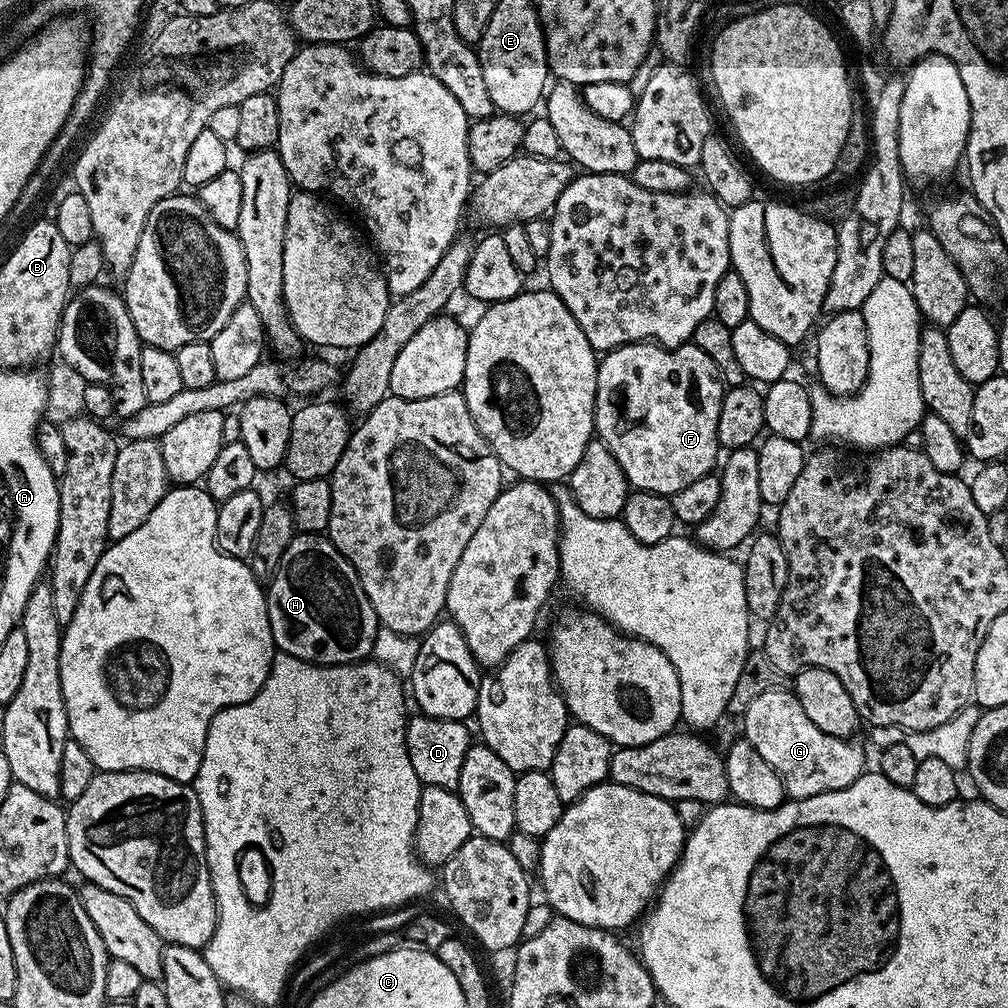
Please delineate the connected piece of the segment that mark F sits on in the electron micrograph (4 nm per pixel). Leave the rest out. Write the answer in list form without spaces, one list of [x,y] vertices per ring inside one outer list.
[[[655,342],[627,344],[603,353],[599,357],[596,369],[598,370],[598,382],[596,383],[596,427],[594,432],[610,450],[610,454],[614,454],[614,458],[622,466],[628,483],[633,489],[641,492],[657,492],[671,498],[678,490],[682,490],[682,486],[687,486],[689,482],[695,482],[697,478],[709,475],[717,467],[718,457],[722,452],[718,442],[718,414],[726,385],[721,380],[720,371],[716,369],[714,362],[710,362],[710,358],[706,358],[706,354],[702,354],[702,350],[698,350],[696,344],[685,342],[679,348],[662,348]]]

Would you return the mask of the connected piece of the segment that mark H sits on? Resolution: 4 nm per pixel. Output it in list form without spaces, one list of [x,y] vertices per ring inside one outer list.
[[[297,534],[292,537],[274,578],[267,585],[266,595],[270,630],[280,652],[309,660],[311,664],[354,664],[373,655],[372,647],[378,629],[374,606],[370,606],[370,598],[366,598],[362,590],[362,582],[354,566],[350,566],[331,540],[323,535]]]

